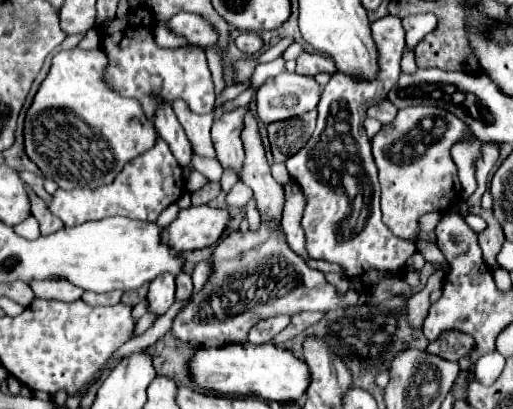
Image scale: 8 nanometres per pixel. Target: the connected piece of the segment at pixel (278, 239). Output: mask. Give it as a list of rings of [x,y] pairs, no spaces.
[[[261,221],[257,231],[233,231],[213,247],[209,281],[175,315],[171,333],[179,341],[203,347],[245,343],[249,329],[259,319],[279,313],[295,315],[299,311],[331,311],[345,305],[359,305],[365,303],[365,293],[361,285],[351,283],[347,295],[337,295],[321,271],[311,269],[293,253],[279,221]]]

